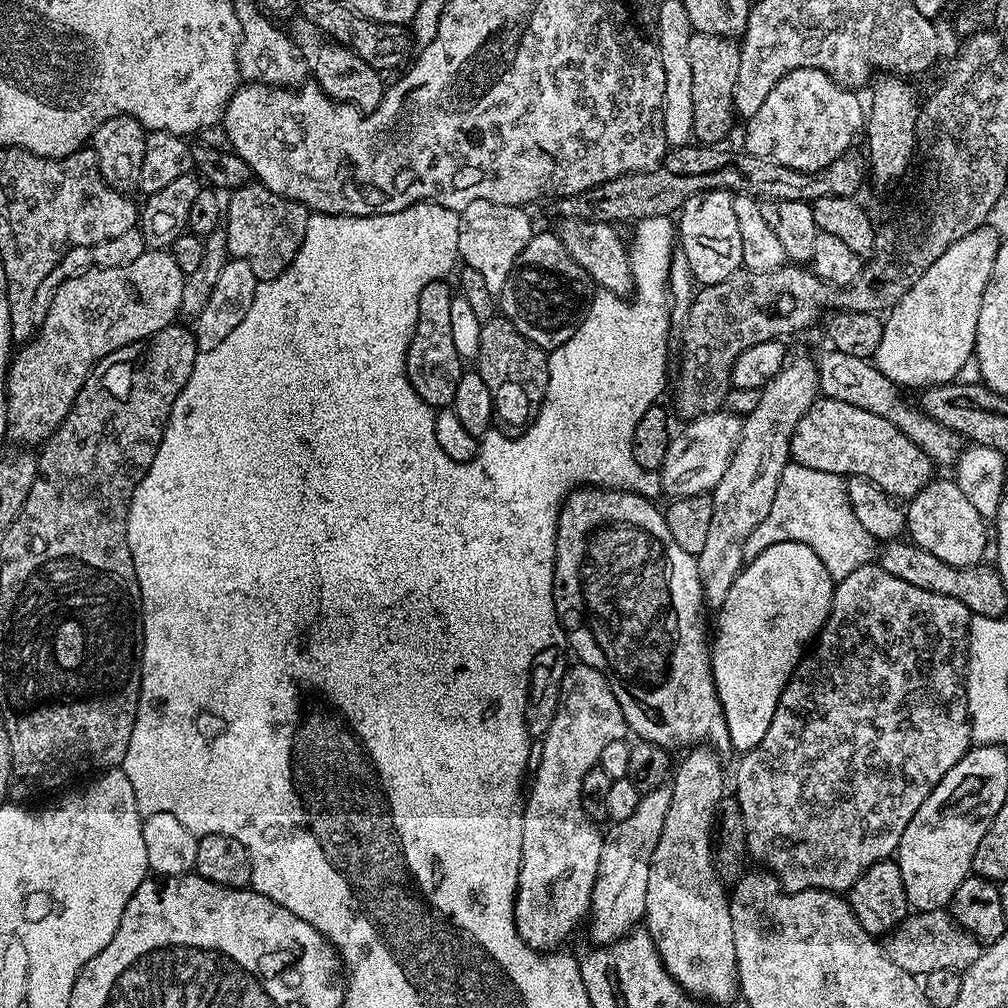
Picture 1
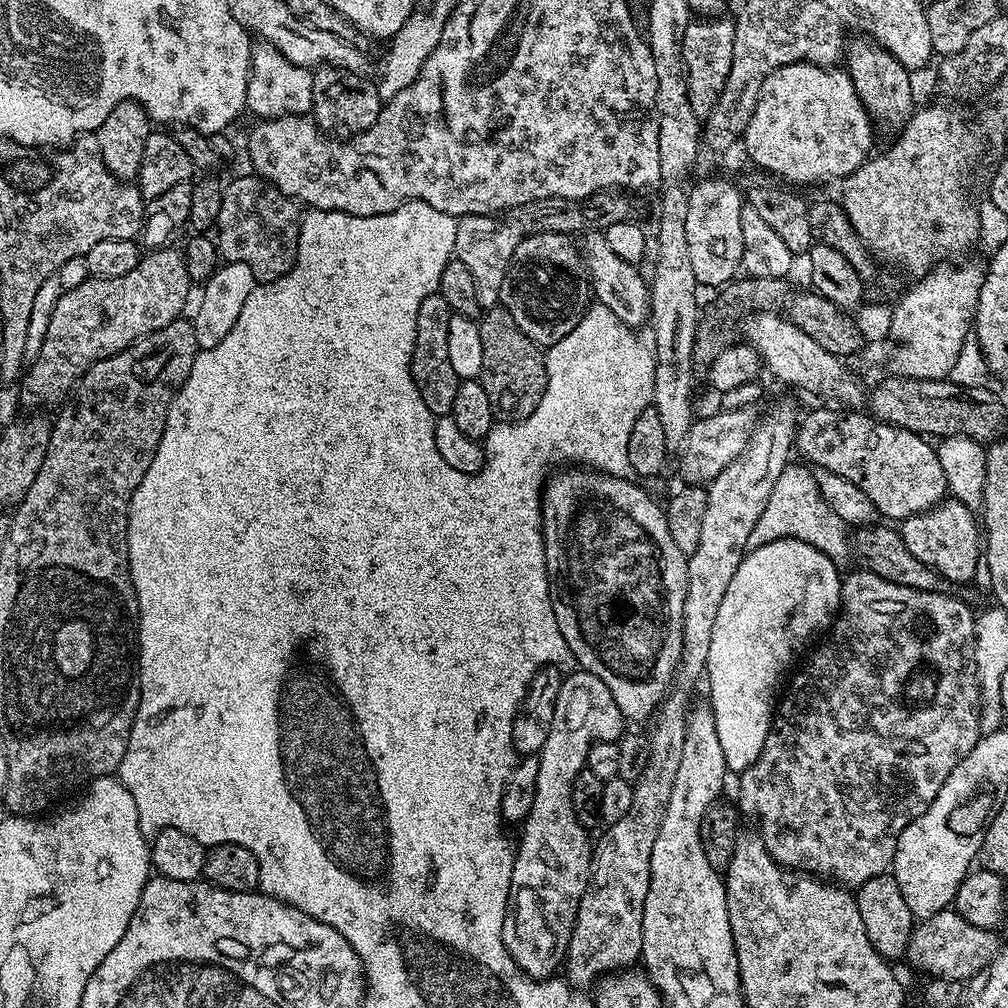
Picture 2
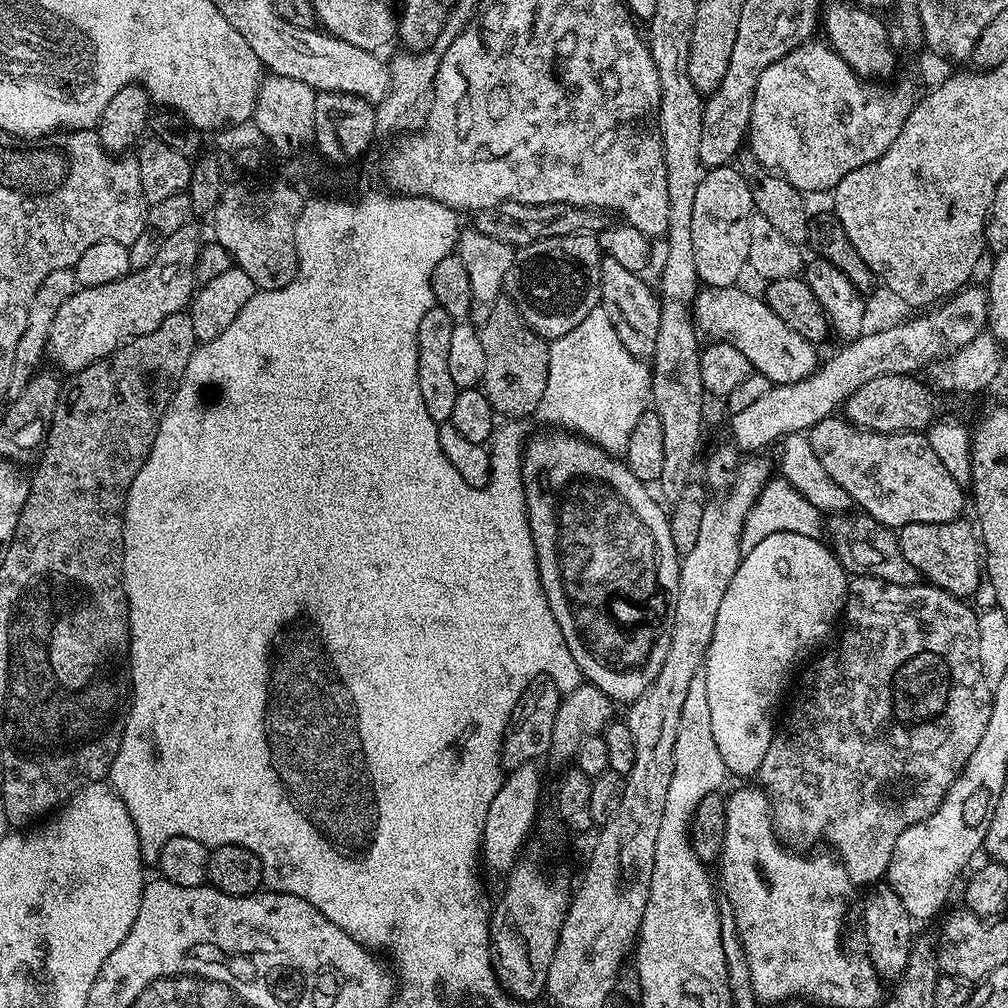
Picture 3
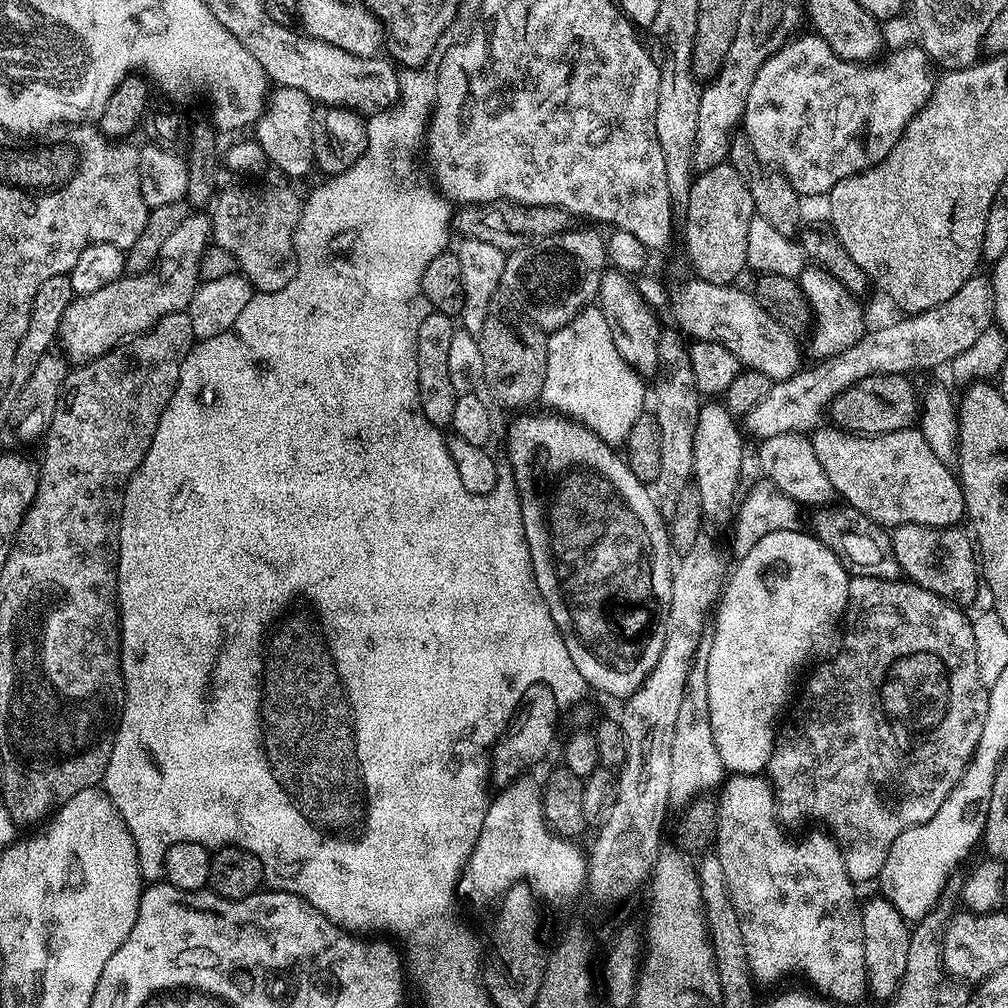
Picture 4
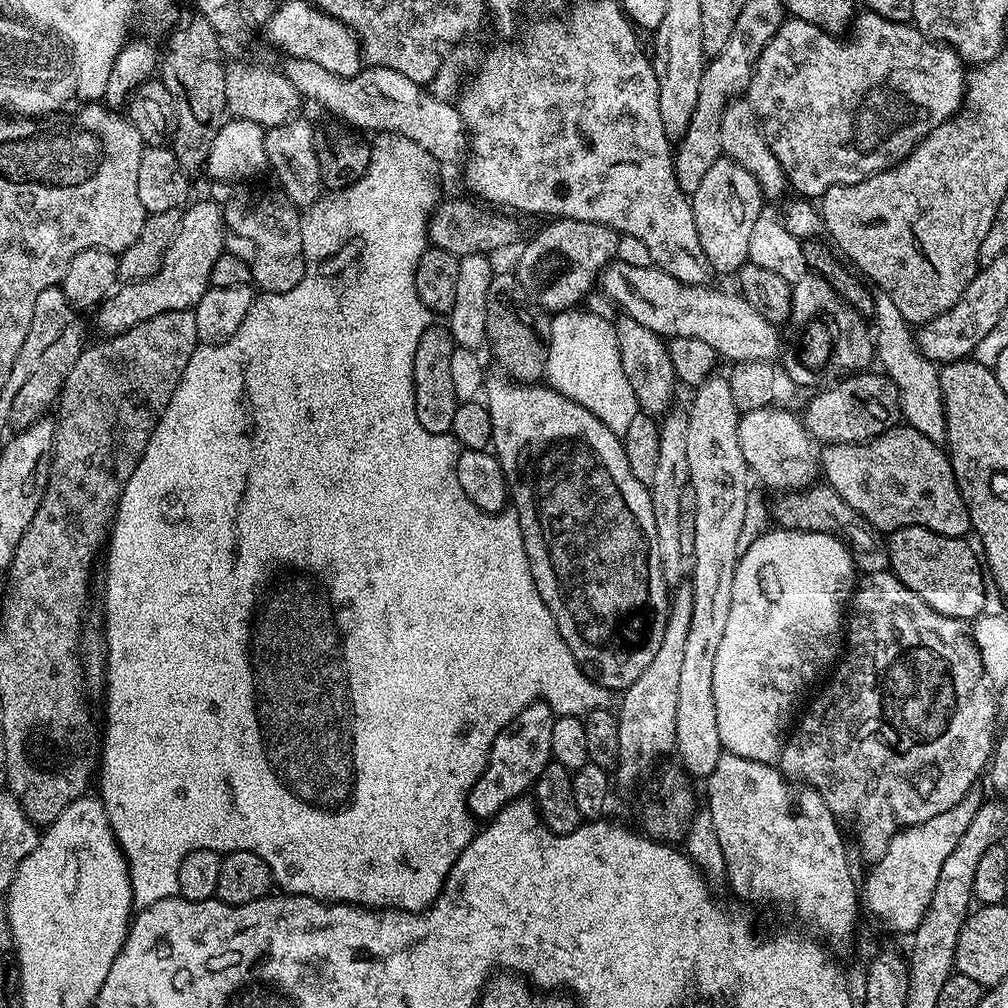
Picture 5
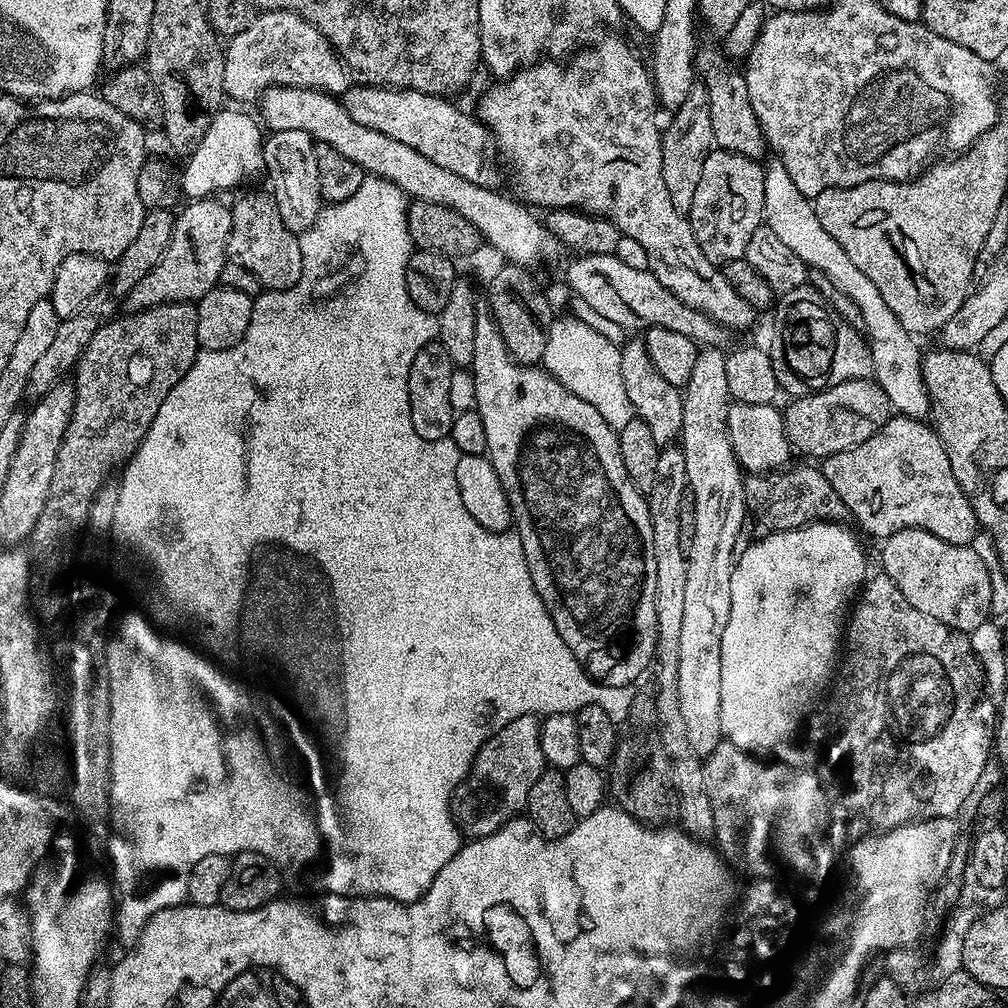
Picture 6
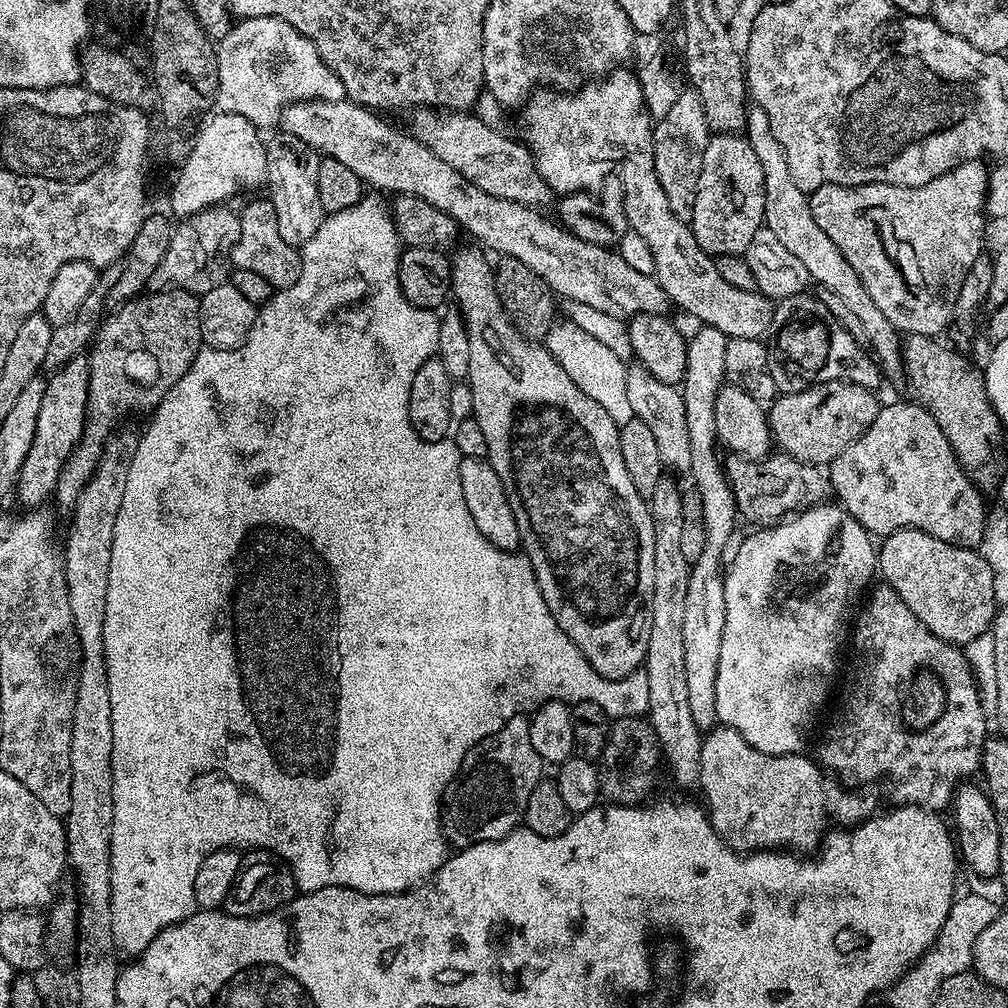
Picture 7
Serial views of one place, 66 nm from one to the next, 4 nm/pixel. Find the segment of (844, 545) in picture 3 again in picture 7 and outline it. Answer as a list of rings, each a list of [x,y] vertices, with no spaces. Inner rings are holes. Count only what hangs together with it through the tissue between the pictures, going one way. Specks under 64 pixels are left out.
[[[728,454],[723,457],[722,463],[728,485],[734,494],[736,511],[743,519],[745,516],[750,523],[756,524],[752,526],[770,528],[781,523],[789,514],[799,514],[805,508],[814,508],[817,504],[827,501],[830,496],[830,481],[827,475],[817,465],[795,460],[792,456],[769,454],[762,460],[748,460],[745,456]]]

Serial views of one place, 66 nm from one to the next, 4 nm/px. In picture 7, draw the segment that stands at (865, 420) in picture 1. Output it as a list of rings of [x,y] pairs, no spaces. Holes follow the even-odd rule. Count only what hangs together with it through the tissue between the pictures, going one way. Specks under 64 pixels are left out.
[[[918,402],[911,403],[885,403],[872,425],[827,465],[831,491],[840,507],[873,537],[883,538],[903,528],[917,528],[942,542],[950,542],[950,546],[979,549],[990,512],[984,509],[984,500],[972,481],[975,479],[958,462],[946,434],[942,434],[942,426]]]

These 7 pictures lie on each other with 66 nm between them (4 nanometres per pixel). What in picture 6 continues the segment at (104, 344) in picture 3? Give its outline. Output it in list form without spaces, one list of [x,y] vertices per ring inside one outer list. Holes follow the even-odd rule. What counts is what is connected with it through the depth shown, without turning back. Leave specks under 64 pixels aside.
[[[220,198],[193,199],[186,204],[180,216],[178,212],[175,217],[176,229],[172,232],[170,246],[166,246],[166,254],[162,254],[158,266],[154,266],[154,270],[150,270],[150,274],[128,292],[126,303],[129,309],[153,308],[179,300],[198,302],[220,284],[222,266],[228,260],[231,207],[223,204]]]

